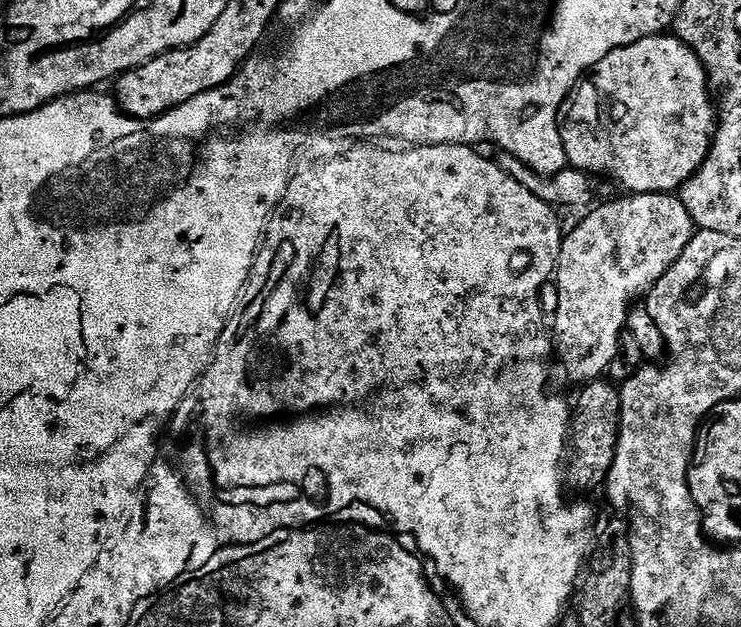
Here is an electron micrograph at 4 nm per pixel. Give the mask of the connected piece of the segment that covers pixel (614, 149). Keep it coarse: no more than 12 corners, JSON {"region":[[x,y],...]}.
{"region":[[675,35],[599,60],[561,106],[569,165],[675,193],[712,147]]}

